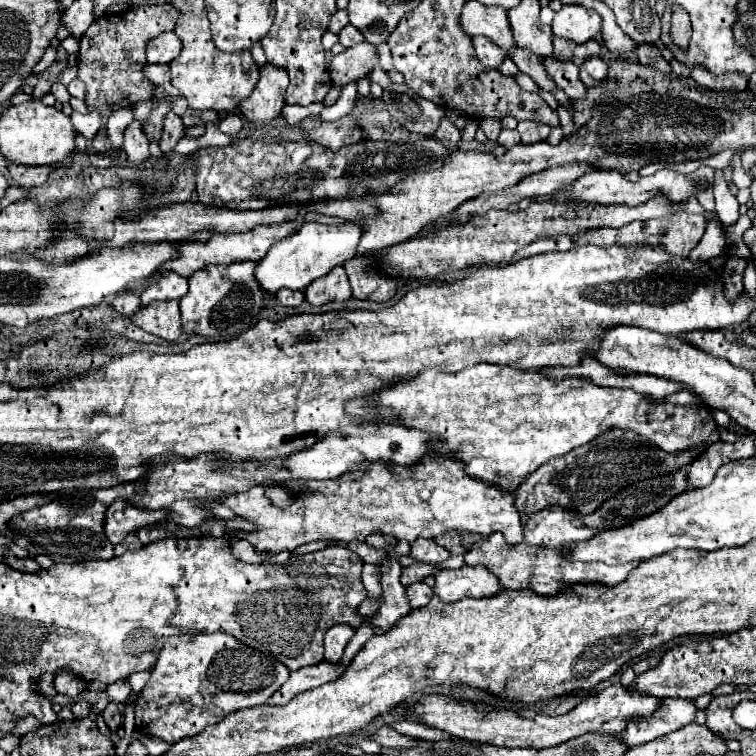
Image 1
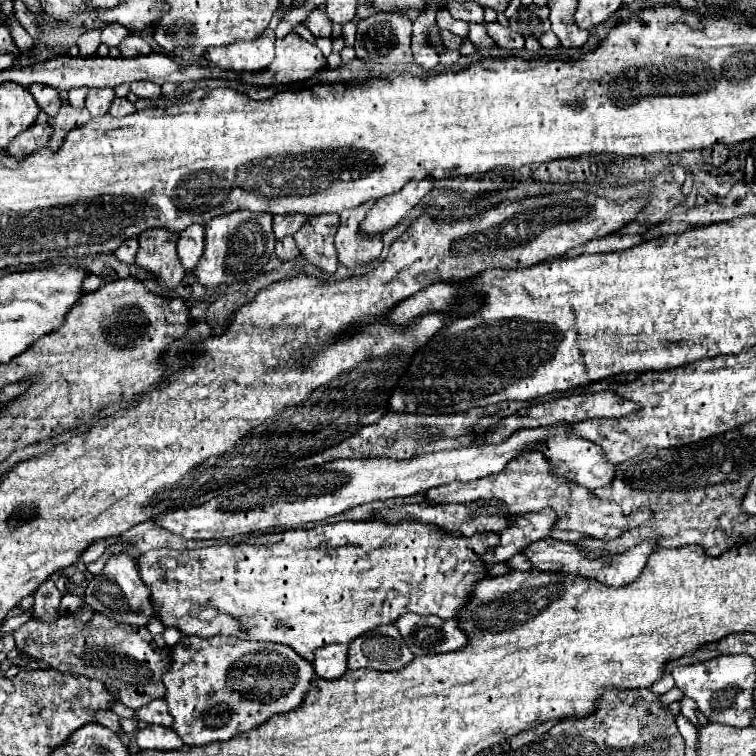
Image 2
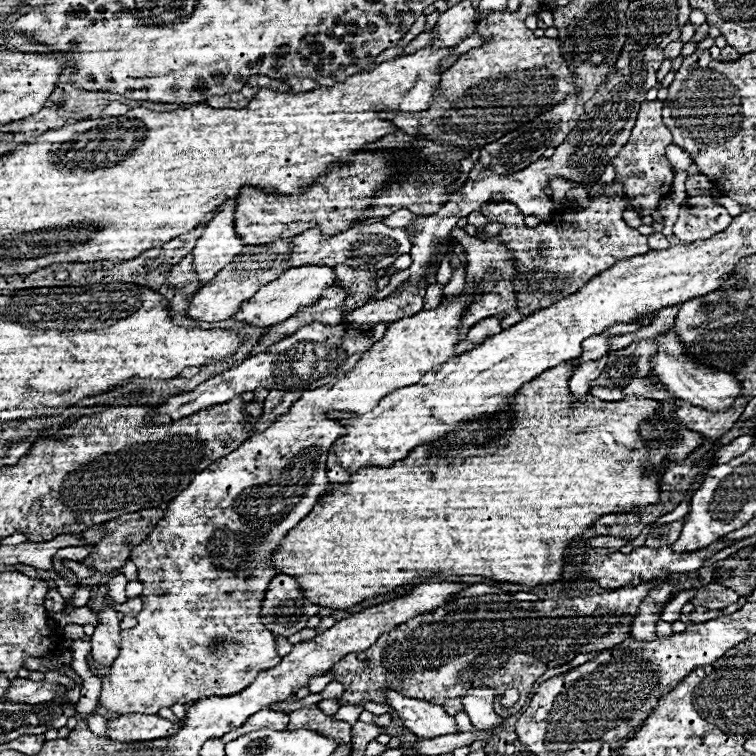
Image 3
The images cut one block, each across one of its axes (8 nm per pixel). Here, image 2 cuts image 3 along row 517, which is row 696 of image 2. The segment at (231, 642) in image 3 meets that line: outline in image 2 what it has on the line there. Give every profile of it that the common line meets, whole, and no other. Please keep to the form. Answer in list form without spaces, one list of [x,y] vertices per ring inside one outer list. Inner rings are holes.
[[[182,636],[182,640],[172,650],[172,666],[164,674],[166,700],[170,714],[174,716],[172,728],[188,746],[226,742],[238,734],[258,728],[276,714],[298,708],[316,680],[314,666],[308,660],[302,660],[302,656],[298,656],[292,648],[276,642],[246,642],[236,636]]]

